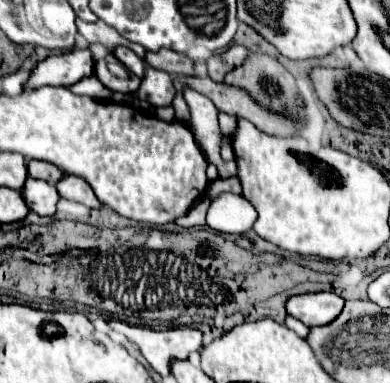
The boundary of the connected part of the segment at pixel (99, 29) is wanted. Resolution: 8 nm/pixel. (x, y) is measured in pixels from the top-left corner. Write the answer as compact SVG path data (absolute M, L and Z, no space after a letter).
M76 19L76 25L78 25L78 33L92 45L92 43L102 43L106 47L108 53L114 53L116 47L124 45L132 51L136 51L140 55L140 59L144 61L146 57L146 49L142 45L136 45L136 43L130 43L128 39L120 37L110 25L106 25L104 21L96 21L96 23L86 23L86 21L80 21Z

